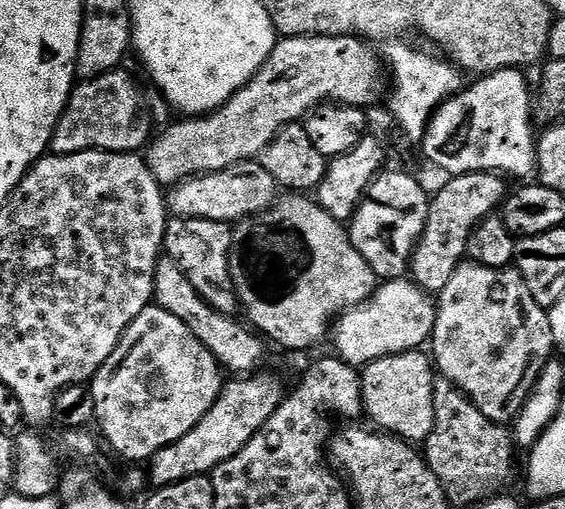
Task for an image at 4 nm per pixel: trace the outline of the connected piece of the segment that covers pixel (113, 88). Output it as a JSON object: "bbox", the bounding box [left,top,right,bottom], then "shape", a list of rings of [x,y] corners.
{"bbox":[51,69,155,155],"shape":[[[125,69],[108,71],[93,79],[78,82],[69,95],[65,112],[55,125],[51,144],[54,155],[80,151],[140,152],[154,134],[155,120],[151,103],[145,100],[141,87]]]}

